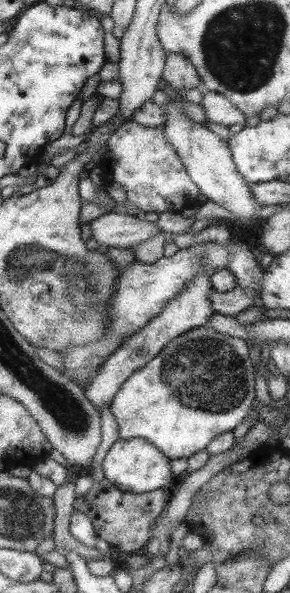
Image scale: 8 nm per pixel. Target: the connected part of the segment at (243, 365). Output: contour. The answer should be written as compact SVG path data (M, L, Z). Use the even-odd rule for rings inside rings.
M208 326L192 328L170 340L156 357L148 360L120 384L109 406L117 423L117 437L120 440L144 439L169 460L186 460L192 453L205 449L212 437L232 431L246 417L255 398L254 371L254 362L250 360L244 340L218 333ZM180 399L198 403L194 403L196 407L186 407L180 403Z

